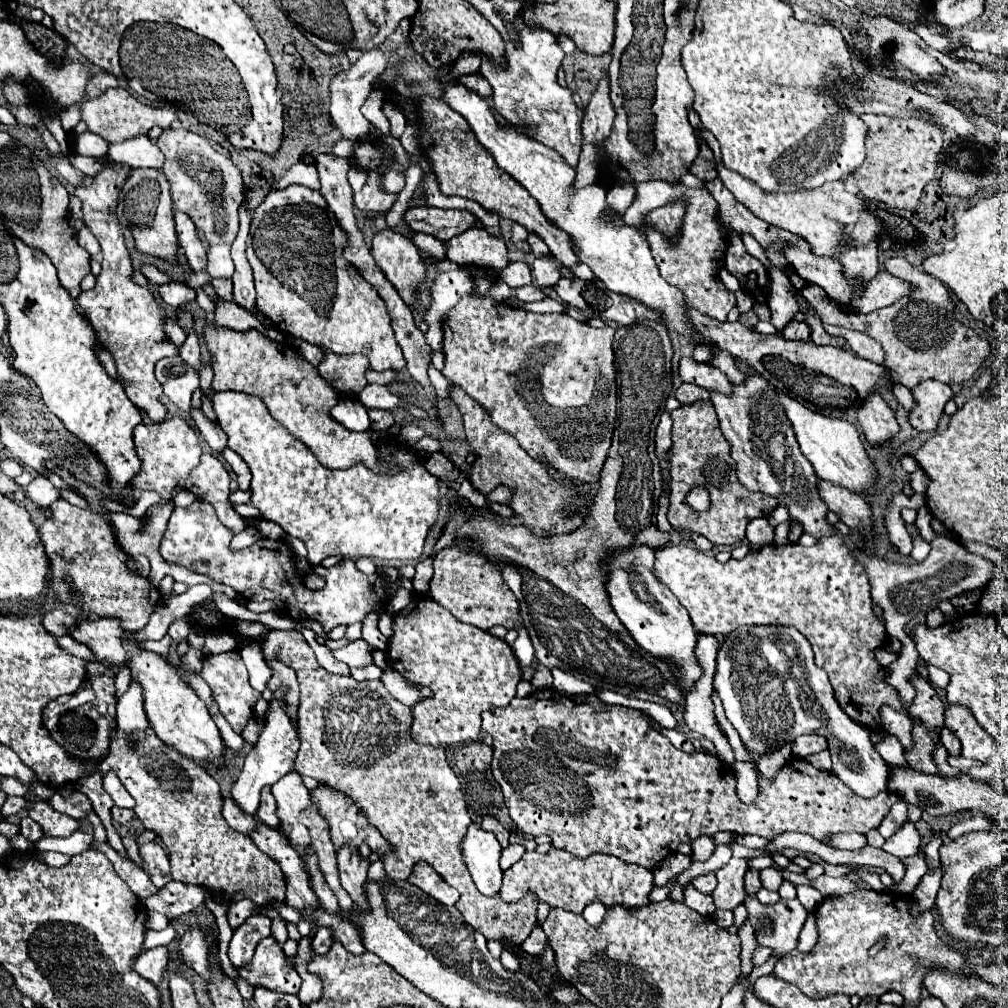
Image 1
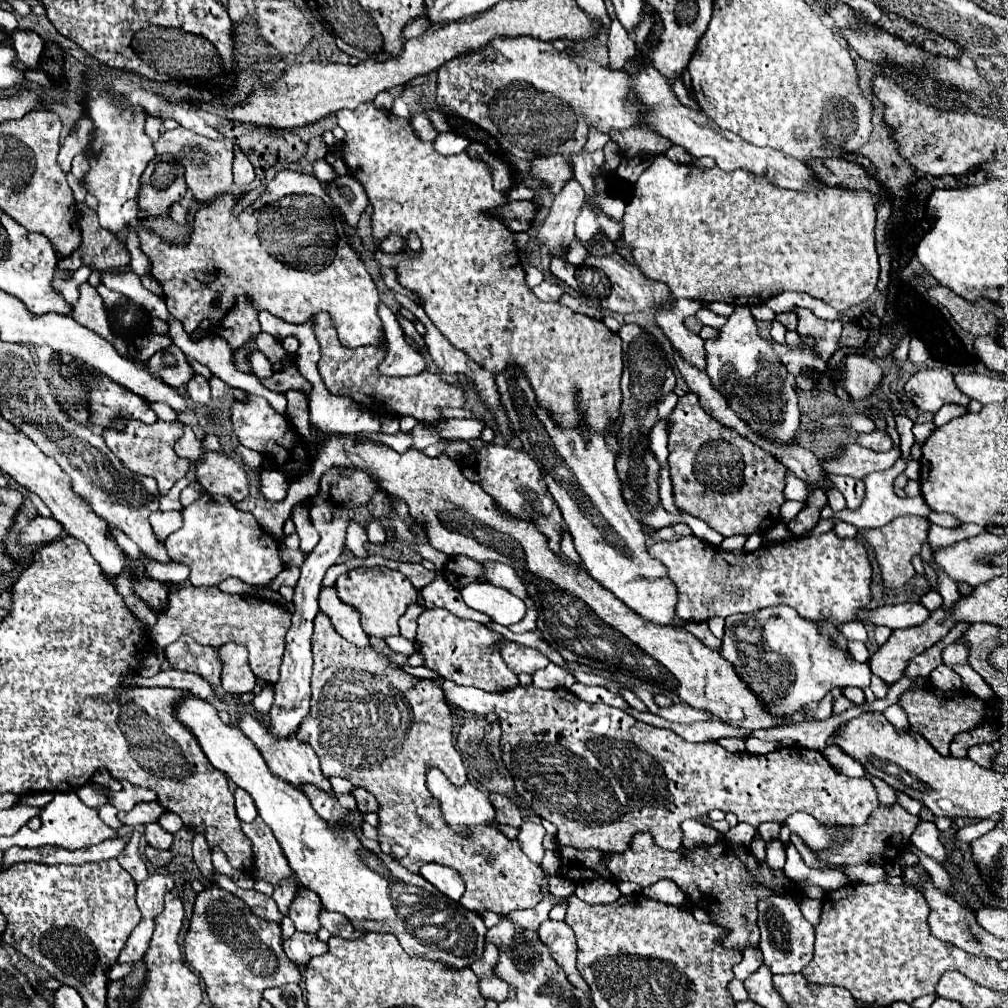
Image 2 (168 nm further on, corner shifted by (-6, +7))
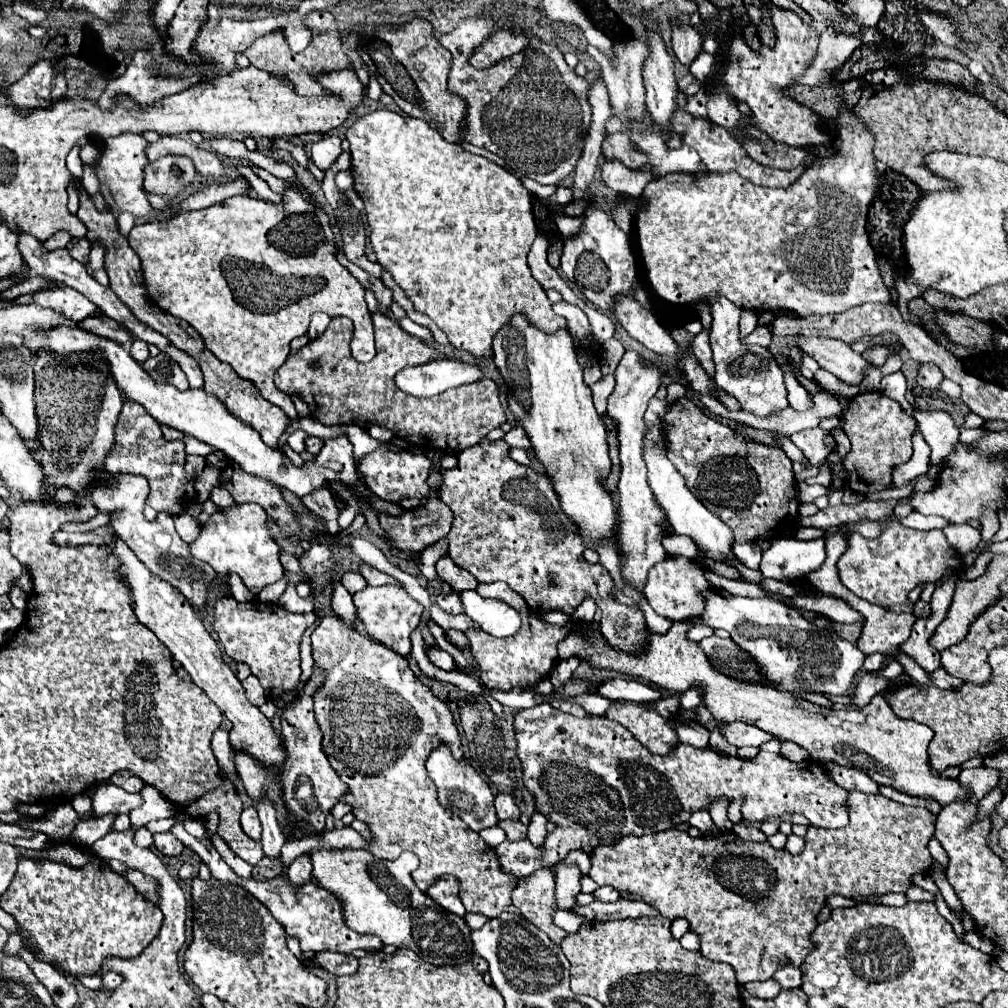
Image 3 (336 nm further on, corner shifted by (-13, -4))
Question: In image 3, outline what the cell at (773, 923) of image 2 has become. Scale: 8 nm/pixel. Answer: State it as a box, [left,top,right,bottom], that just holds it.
[773,964,801,988]

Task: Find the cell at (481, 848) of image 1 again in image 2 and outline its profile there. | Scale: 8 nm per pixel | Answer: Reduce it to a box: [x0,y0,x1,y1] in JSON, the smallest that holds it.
[428,769,496,835]

